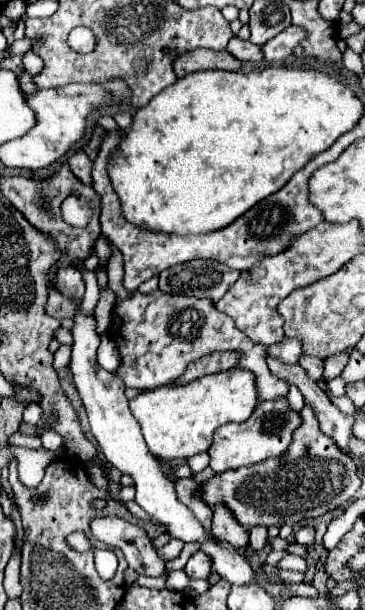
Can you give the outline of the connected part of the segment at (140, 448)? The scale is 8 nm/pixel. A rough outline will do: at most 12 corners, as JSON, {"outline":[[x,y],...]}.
{"outline":[[74,316],[72,374],[104,458],[170,538],[200,544],[212,574],[258,582],[246,556],[206,534],[96,362],[96,320]]}

